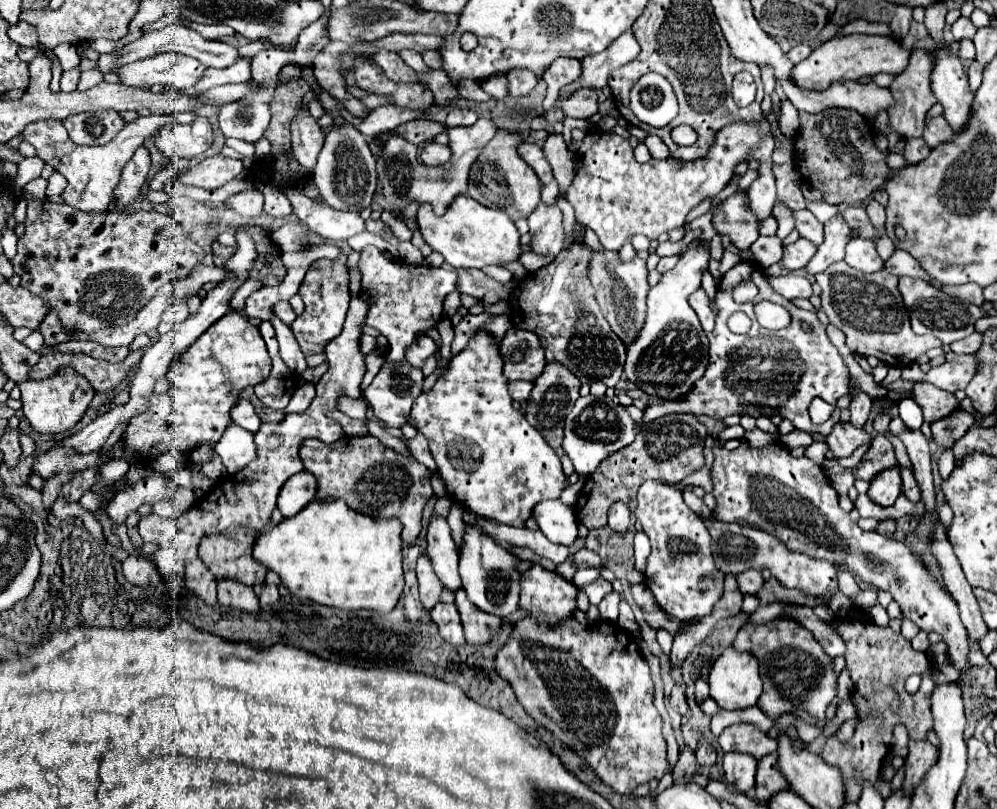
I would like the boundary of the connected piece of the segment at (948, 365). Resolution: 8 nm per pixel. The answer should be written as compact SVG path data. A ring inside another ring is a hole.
M947 353L947 361L939 367L931 367L921 381L955 393L957 389L967 387L967 381L973 379L977 369L979 369L979 359L975 355Z

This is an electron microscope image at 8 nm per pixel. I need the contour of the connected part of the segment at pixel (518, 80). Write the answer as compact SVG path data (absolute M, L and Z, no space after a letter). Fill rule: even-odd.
M513 69L507 75L509 79L509 97L517 98L529 94L536 85L538 78L528 69Z

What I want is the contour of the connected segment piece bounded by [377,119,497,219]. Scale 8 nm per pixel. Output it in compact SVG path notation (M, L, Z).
M479 119L475 125L471 127L455 127L449 129L449 149L451 149L451 159L445 165L439 167L427 167L421 165L421 161L417 159L417 147L415 147L415 163L423 169L419 169L417 165L407 163L407 151L405 145L407 141L399 135L391 135L389 141L385 143L385 153L381 157L377 157L377 179L379 179L379 187L383 197L387 199L387 203L391 205L389 213L397 219L403 219L403 209L407 203L415 201L417 205L429 203L435 211L435 215L443 215L443 211L447 211L447 207L451 205L451 201L457 195L465 195L467 193L467 175L469 169L473 165L473 161L479 157L481 149L493 139L497 127L491 119Z

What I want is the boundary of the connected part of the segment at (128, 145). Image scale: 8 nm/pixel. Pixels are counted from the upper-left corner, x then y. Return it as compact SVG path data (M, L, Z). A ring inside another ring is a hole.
M145 115L137 117L131 123L125 123L123 131L111 139L107 145L95 145L95 147L81 147L71 143L65 127L57 119L45 119L45 121L35 121L23 129L23 139L29 141L37 157L41 157L47 165L53 165L55 171L59 171L67 179L67 187L61 193L63 201L75 209L83 211L107 211L109 203L113 201L113 191L121 179L121 169L123 165L131 159L135 149L143 145L145 137L155 135L163 125L175 123L175 115Z

